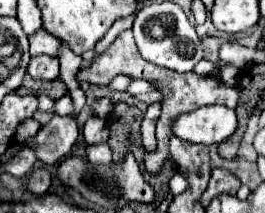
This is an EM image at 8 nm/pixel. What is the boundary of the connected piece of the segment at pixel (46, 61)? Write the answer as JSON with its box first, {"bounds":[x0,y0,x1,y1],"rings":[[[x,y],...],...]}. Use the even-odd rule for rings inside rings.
{"bounds":[27,55,59,81],"rings":[[[37,55],[31,59],[27,73],[35,81],[55,81],[59,79],[59,59],[51,55]]]}

